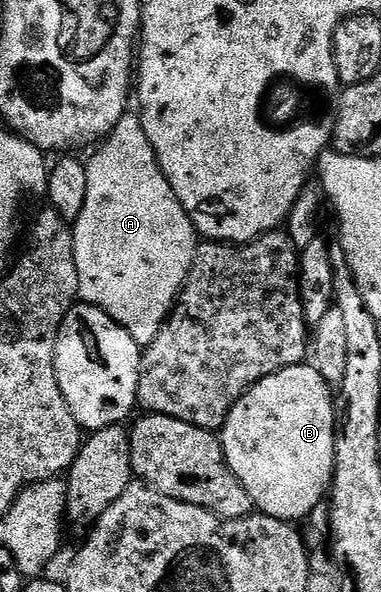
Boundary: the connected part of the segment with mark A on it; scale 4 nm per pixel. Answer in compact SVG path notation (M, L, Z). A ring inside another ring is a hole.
M127 114L120 120L113 131L100 141L99 147L96 149L90 160L87 160L85 169L87 170L87 202L83 202L83 214L79 214L77 220L72 221L73 229L73 253L75 254L75 266L79 270L79 290L78 297L84 303L95 306L99 310L103 310L110 316L116 324L123 326L123 330L127 332L142 346L147 346L159 334L159 330L164 326L169 318L169 313L173 311L173 305L181 291L185 287L185 279L189 276L189 268L193 265L193 257L195 255L195 229L192 219L185 207L177 201L177 195L171 190L171 186L167 182L167 178L163 174L163 170L157 161L155 150L151 146L151 142L147 138L147 134L141 125L141 117L137 114Z

